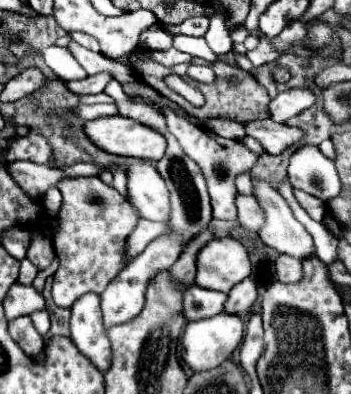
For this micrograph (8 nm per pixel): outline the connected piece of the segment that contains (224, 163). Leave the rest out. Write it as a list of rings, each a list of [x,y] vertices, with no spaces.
[[[161,109],[169,131],[177,137],[179,145],[183,147],[183,151],[201,167],[205,179],[207,179],[207,187],[209,187],[209,195],[211,195],[211,207],[213,207],[213,219],[237,219],[237,189],[235,189],[235,177],[241,171],[251,171],[253,165],[257,163],[259,155],[253,153],[251,149],[247,149],[241,141],[235,139],[225,139],[215,135],[213,131],[193,125],[187,119],[175,115],[171,109]]]

